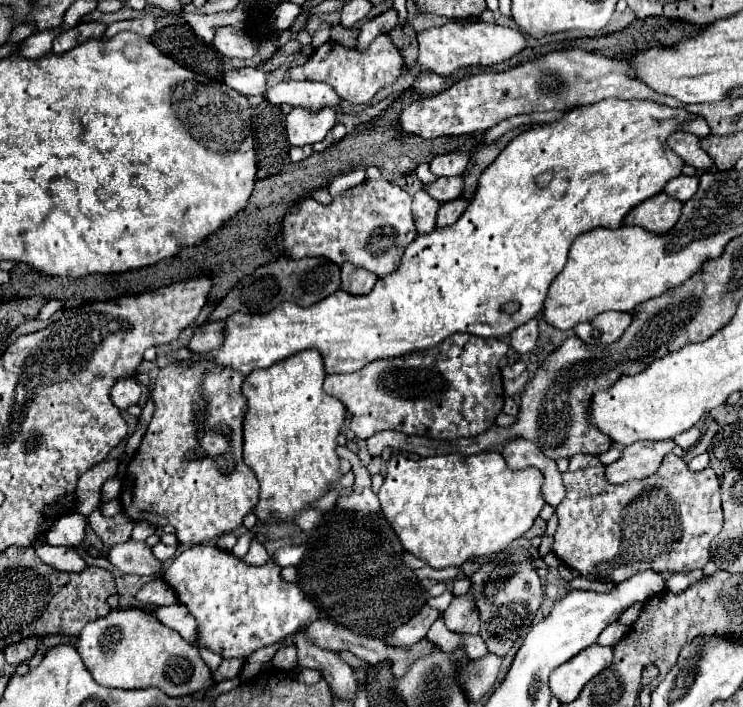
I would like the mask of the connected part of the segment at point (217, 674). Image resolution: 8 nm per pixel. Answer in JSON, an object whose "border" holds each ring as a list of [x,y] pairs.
{"border":[[[224,659],[220,663],[220,667],[216,671],[212,671],[212,681],[220,683],[220,681],[226,681],[226,679],[238,677],[242,665],[244,665],[244,659]]]}

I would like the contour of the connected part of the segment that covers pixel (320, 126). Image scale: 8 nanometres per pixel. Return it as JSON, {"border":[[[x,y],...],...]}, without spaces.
{"border":[[[294,107],[286,115],[286,135],[290,145],[314,145],[326,137],[326,133],[334,127],[336,113],[332,107],[322,107],[318,111],[310,111],[304,107]]]}

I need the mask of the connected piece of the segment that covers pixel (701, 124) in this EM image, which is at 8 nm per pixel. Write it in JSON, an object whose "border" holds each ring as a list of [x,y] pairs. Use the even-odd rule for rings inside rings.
{"border":[[[694,117],[690,121],[682,121],[680,129],[682,131],[690,131],[690,133],[694,133],[698,137],[704,137],[704,135],[710,133],[710,129],[708,129],[708,125],[706,125],[706,121],[702,117]]]}

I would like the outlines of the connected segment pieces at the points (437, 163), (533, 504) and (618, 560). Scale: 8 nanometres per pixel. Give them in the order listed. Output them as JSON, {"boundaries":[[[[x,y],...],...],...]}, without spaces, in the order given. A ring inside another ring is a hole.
{"boundaries":[[[[454,151],[446,155],[438,155],[430,161],[430,171],[436,173],[438,177],[452,177],[452,175],[462,175],[468,167],[468,161],[472,159],[470,153]]],[[[498,451],[478,455],[438,455],[424,459],[408,459],[394,453],[388,461],[384,485],[378,491],[384,519],[398,535],[402,547],[414,557],[426,561],[432,569],[460,567],[470,557],[484,557],[506,549],[514,539],[522,537],[538,517],[544,499],[540,495],[542,473],[534,467],[512,471]]],[[[670,453],[662,459],[658,471],[652,477],[640,483],[630,481],[630,485],[606,485],[606,481],[602,481],[602,467],[604,465],[596,455],[574,455],[570,459],[568,471],[564,473],[566,495],[562,505],[556,507],[560,523],[552,545],[552,551],[564,565],[576,569],[590,581],[622,583],[638,571],[652,569],[662,575],[690,573],[694,569],[702,569],[710,561],[710,541],[720,533],[724,525],[720,507],[720,479],[714,469],[706,467],[698,473],[692,473],[680,457]],[[660,487],[666,491],[674,507],[652,507],[652,501],[656,501],[654,495]]]]}

